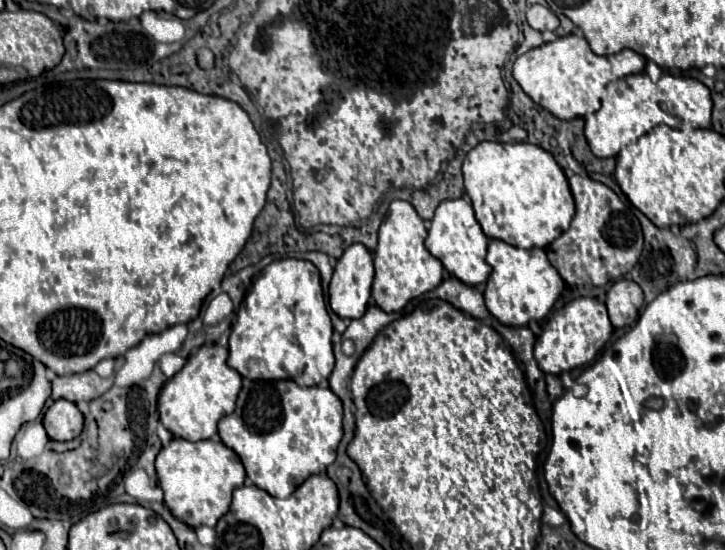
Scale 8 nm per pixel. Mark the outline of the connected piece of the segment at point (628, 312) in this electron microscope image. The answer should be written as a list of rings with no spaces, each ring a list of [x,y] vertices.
[[[617,280],[609,288],[605,304],[615,328],[631,326],[639,316],[639,308],[643,306],[643,290],[637,282]]]

